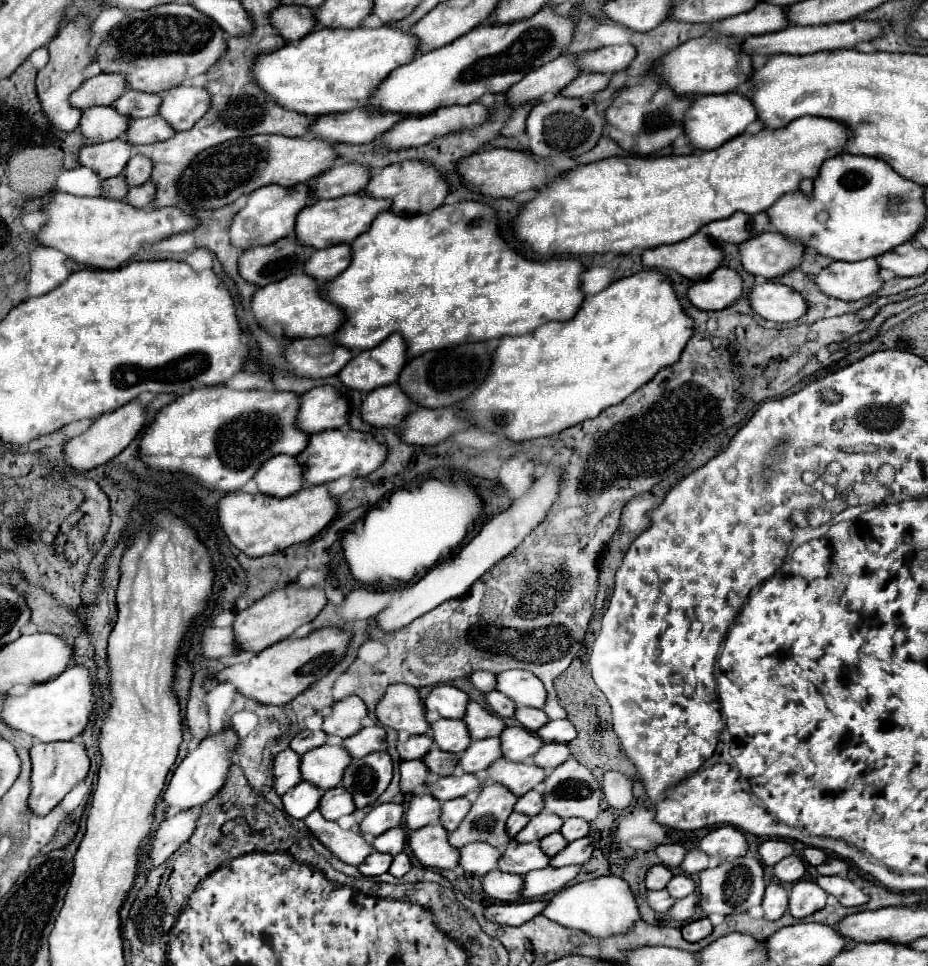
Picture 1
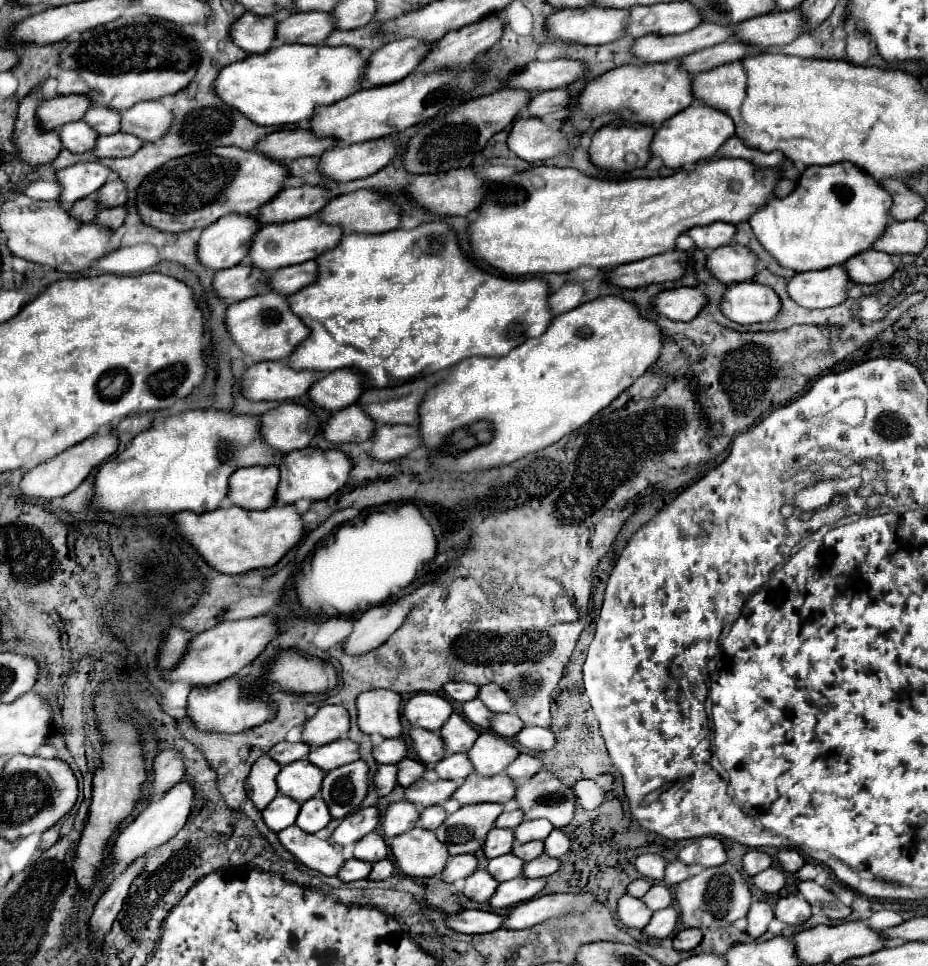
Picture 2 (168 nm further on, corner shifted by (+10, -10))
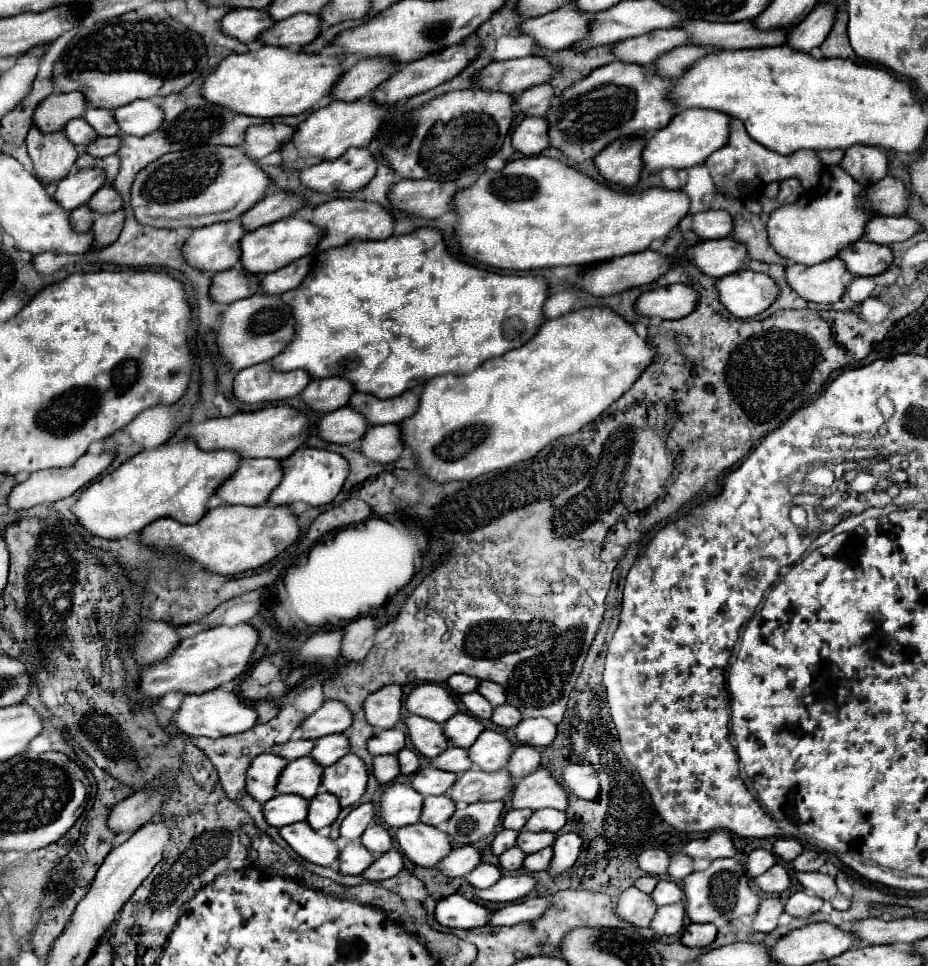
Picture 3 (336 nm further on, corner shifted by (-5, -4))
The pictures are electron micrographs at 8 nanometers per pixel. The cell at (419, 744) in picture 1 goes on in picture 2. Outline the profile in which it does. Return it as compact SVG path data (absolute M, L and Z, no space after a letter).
M402 738L382 740L382 744L374 746L372 756L378 764L396 764L400 762L400 756L406 756L406 744Z

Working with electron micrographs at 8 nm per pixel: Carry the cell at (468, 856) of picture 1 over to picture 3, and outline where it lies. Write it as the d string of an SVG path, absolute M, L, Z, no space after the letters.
M459 846L459 848L453 848L449 856L445 856L441 862L439 862L439 870L449 876L449 878L463 878L467 876L477 864L481 862L481 854L477 848L473 846Z

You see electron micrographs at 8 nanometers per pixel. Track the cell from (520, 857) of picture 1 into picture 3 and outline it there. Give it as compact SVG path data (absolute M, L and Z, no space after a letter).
M513 846L509 848L507 852L503 852L499 856L499 864L505 868L505 870L511 870L511 872L517 872L523 868L523 860L525 860L525 852L519 848L519 846Z

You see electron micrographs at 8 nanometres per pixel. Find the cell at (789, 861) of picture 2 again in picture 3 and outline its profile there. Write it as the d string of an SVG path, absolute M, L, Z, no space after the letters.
M777 840L775 846L773 846L773 852L779 858L789 862L789 860L795 860L803 852L803 846L797 840Z

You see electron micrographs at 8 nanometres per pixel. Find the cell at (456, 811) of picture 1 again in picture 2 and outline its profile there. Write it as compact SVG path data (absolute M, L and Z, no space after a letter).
M440 804L420 808L420 820L418 820L418 826L426 828L426 830L436 830L444 820L446 820L446 812L444 812L444 808L442 808Z

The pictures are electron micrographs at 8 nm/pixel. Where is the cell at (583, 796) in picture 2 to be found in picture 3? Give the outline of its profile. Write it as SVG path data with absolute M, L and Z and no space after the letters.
M571 764L563 770L565 786L585 800L595 800L599 796L599 778L589 764Z

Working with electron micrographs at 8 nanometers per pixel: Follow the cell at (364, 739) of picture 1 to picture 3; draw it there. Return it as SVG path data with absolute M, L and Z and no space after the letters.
M331 734L317 738L315 748L311 752L315 762L321 764L323 768L335 764L335 760L341 760L347 754L349 754L349 740L345 734Z

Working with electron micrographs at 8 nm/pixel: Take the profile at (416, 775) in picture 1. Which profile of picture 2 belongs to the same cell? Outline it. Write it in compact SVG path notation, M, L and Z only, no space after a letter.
M382 764L378 766L376 774L374 774L374 784L380 796L386 796L392 792L392 788L396 786L396 766L392 764Z

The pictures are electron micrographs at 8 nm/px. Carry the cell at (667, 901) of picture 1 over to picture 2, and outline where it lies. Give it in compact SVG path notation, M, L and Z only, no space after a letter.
M624 894L618 900L616 916L618 916L618 920L626 928L638 928L638 930L642 930L650 922L652 910L648 910L648 906L644 906L644 902L640 898L632 898L632 896Z

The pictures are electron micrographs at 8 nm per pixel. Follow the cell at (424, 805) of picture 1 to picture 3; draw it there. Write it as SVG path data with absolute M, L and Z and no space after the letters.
M393 782L381 798L379 816L391 828L417 824L423 808L421 804L423 804L423 796L419 796L419 792L415 792L409 784Z

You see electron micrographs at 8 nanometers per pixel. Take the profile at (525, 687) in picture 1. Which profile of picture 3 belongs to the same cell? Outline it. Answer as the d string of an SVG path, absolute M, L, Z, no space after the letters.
M481 682L477 690L479 690L479 692L483 690L483 696L485 696L493 706L501 706L501 704L507 702L507 694L503 692L503 686L499 686L499 684L495 684L495 682Z

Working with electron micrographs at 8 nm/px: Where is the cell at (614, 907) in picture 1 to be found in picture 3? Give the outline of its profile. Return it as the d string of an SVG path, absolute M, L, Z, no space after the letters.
M541 896L523 900L523 902L515 902L501 910L495 910L489 924L491 926L515 926L521 922L539 920L539 916L543 916L543 912L547 912L549 906L551 906L551 900L541 898Z

